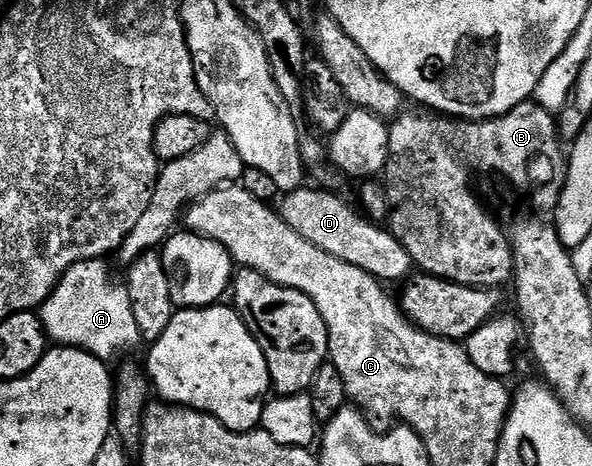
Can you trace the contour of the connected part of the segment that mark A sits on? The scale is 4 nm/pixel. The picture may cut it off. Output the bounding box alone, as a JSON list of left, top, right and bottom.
[41,259,141,362]

